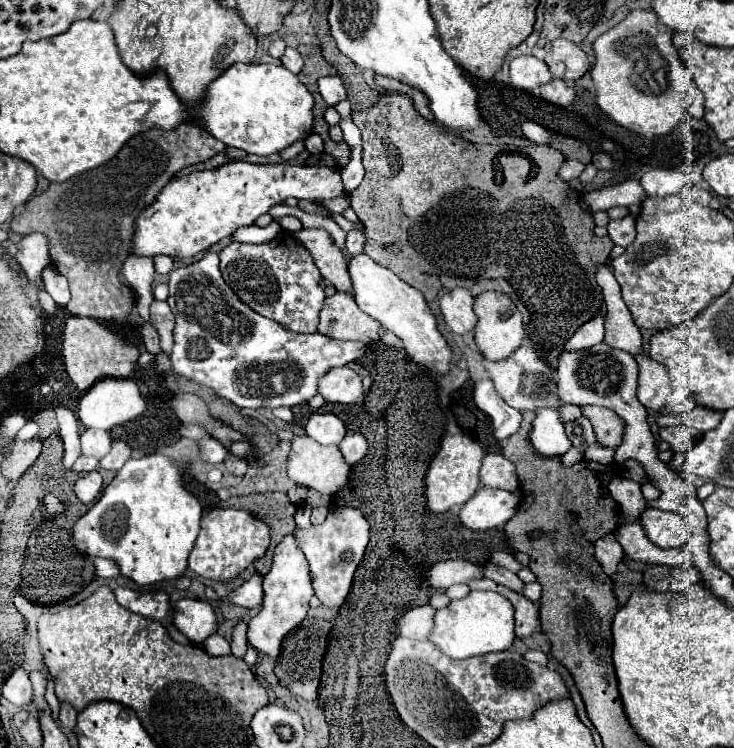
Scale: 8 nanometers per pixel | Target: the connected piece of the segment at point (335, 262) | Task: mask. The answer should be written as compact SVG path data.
M304 228L294 236L312 254L318 270L322 272L322 278L328 280L332 286L336 286L338 292L350 294L352 292L352 280L348 274L348 262L342 256L340 248L330 238L330 234L326 230Z

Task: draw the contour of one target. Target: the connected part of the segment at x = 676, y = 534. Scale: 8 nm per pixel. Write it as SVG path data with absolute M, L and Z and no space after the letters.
M648 508L642 512L642 526L650 542L660 548L680 548L690 540L690 526L674 512Z

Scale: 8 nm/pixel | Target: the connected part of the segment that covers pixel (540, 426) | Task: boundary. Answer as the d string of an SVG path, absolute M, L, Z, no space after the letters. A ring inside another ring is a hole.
M540 408L536 418L532 420L530 430L532 448L546 458L562 456L570 450L570 440L564 434L564 424L560 420L559 411L554 408Z

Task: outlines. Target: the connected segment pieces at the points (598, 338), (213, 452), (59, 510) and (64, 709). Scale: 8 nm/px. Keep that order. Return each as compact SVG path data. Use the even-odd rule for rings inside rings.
M592 318L590 322L584 322L564 344L564 352L576 352L586 350L594 344L600 344L604 340L604 318Z
M212 438L200 440L200 448L202 448L204 460L206 460L206 462L212 462L212 464L222 462L222 460L226 458L226 454L228 454L228 448L226 448L222 442L212 440Z
M46 494L42 500L42 508L44 508L48 518L56 518L56 516L66 512L66 502L60 500L56 494Z
M60 704L60 722L66 726L68 732L74 732L76 728L76 718L78 718L78 712L72 710L70 706L66 704Z

